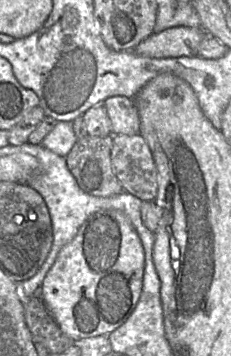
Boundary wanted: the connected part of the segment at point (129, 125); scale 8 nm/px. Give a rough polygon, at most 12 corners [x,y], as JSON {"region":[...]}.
{"region":[[133,99],[103,102],[112,135],[135,135],[140,119]]}

